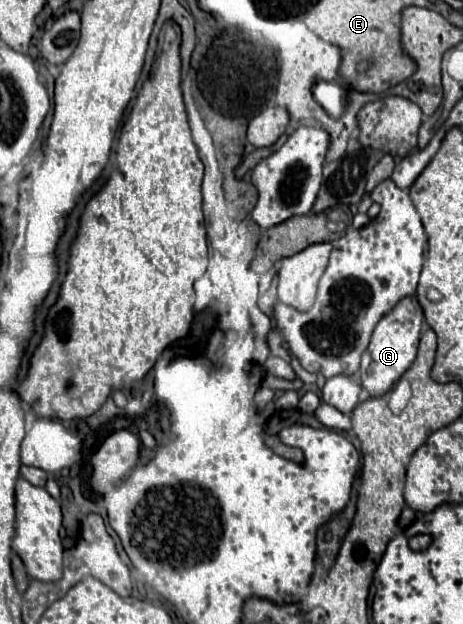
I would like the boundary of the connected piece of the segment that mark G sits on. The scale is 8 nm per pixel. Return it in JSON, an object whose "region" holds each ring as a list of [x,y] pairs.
{"region":[[[407,296],[399,300],[399,304],[395,304],[395,308],[379,320],[367,350],[359,358],[359,372],[356,376],[363,384],[362,401],[370,396],[383,396],[385,392],[389,392],[393,384],[403,376],[403,372],[413,364],[417,356],[417,344],[419,344],[423,320],[425,320],[425,314],[415,296]]]}

